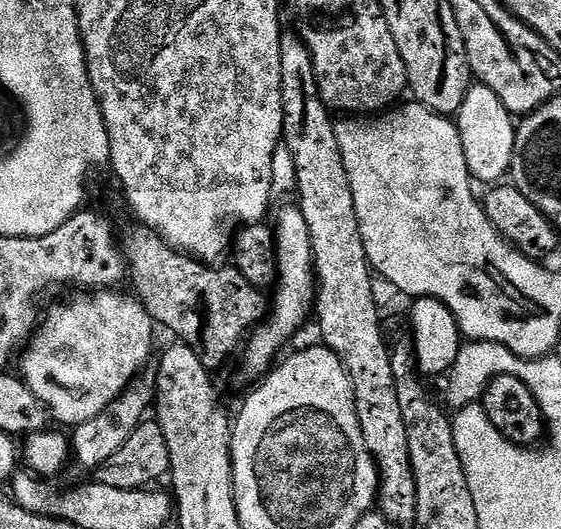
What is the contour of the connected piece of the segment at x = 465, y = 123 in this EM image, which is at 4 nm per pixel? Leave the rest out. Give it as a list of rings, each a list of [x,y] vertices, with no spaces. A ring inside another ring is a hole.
[[[471,92],[467,94],[464,104],[458,109],[456,115],[456,125],[466,153],[466,163],[470,166],[470,173],[479,183],[495,181],[494,174],[502,174],[506,170],[506,165],[513,163],[516,158],[516,122],[506,105],[497,96],[489,92]]]

